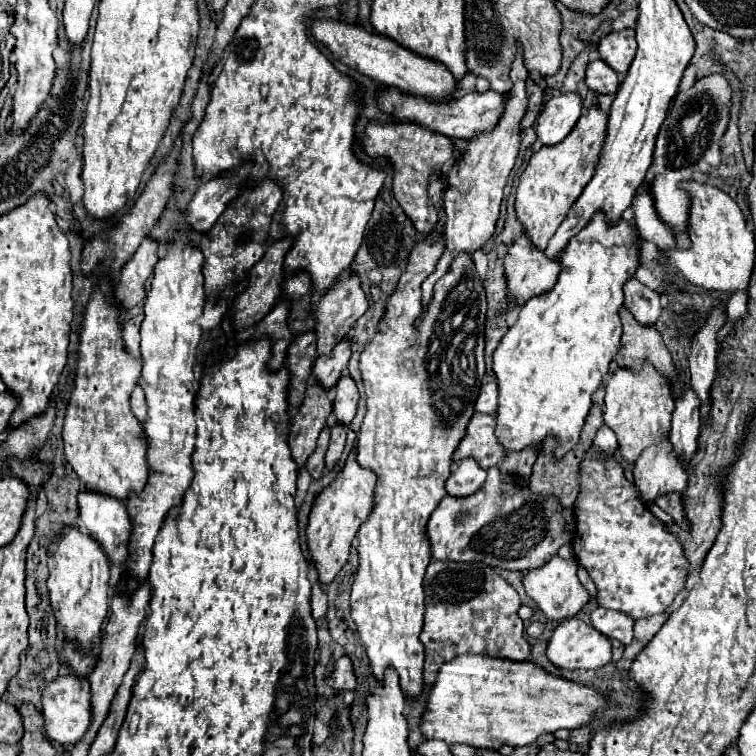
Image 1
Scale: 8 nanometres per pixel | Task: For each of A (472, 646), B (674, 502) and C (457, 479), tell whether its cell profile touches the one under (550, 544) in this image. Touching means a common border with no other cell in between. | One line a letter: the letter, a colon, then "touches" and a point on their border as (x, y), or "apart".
A: touches (466, 561)
B: apart
C: touches (471, 493)

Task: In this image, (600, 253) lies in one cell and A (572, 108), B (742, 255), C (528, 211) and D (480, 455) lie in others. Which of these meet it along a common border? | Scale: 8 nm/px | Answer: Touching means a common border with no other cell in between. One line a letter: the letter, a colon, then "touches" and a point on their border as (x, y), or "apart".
A: apart
B: touches (635, 228)
C: touches (531, 243)
D: touches (496, 436)

